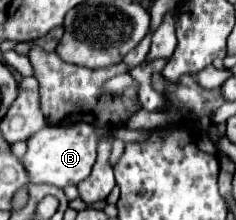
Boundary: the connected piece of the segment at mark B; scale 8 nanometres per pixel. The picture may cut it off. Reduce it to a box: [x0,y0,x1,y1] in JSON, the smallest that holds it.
[22,122,98,188]

